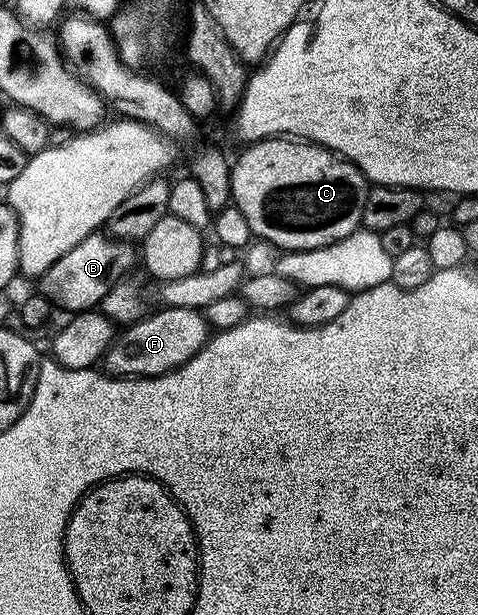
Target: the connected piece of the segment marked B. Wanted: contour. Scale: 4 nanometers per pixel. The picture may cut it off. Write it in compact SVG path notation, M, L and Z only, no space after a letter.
M102 232L84 237L66 256L60 256L44 274L39 275L40 286L38 286L38 292L51 302L53 307L68 310L67 312L72 314L95 309L113 285L126 276L124 274L133 266L135 258L137 261L138 256L137 253L135 256L134 250L135 247L131 243L121 242Z

